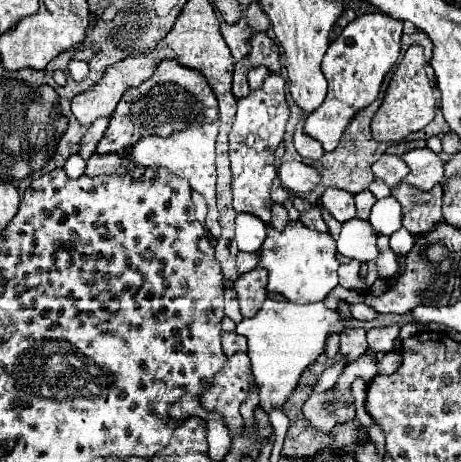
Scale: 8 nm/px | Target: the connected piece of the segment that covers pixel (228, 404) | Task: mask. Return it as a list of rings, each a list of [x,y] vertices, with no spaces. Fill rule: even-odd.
[[[238,352],[236,356],[228,358],[224,370],[220,370],[218,376],[212,380],[210,390],[202,394],[202,404],[206,406],[206,410],[218,410],[220,414],[224,414],[232,436],[238,436],[244,426],[238,408],[246,400],[246,392],[250,386],[250,358],[246,352]]]

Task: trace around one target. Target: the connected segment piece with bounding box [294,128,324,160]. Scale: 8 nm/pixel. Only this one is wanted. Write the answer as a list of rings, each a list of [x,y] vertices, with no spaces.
[[[296,128],[296,132],[294,132],[294,146],[296,146],[298,154],[304,156],[304,158],[318,160],[324,154],[322,146],[318,142],[314,142],[312,138],[306,138],[306,134],[302,134],[300,128]]]

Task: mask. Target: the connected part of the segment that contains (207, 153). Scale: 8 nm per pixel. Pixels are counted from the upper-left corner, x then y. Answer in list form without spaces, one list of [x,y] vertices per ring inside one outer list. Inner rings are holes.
[[[220,120],[214,124],[200,124],[200,126],[188,126],[180,132],[170,134],[168,138],[160,136],[146,136],[132,148],[132,160],[142,166],[152,166],[152,164],[162,164],[170,172],[182,174],[190,182],[194,190],[198,190],[206,202],[208,202],[208,216],[206,216],[206,228],[210,234],[218,240],[220,238],[220,224],[218,224],[218,210],[216,210],[216,168],[214,168],[214,142],[218,136]]]

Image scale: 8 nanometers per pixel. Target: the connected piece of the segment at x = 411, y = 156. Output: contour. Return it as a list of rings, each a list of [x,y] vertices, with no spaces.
[[[416,148],[406,154],[402,154],[402,160],[410,168],[404,184],[414,186],[416,190],[430,190],[434,184],[444,182],[444,162],[438,154],[434,154],[430,148]]]

